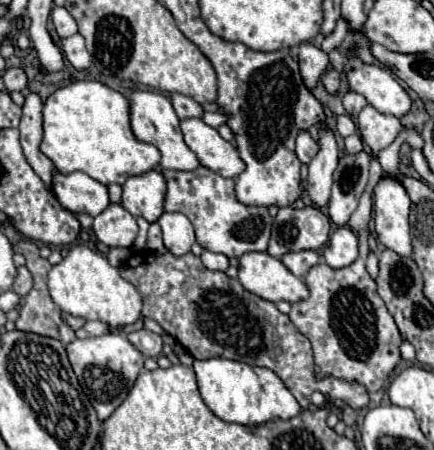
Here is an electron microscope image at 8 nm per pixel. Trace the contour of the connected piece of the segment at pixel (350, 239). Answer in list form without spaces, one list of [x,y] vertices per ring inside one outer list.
[[[338,227],[324,247],[324,259],[330,267],[348,267],[358,257],[358,239],[350,227]]]

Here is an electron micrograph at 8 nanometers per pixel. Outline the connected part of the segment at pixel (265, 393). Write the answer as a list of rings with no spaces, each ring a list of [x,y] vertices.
[[[212,357],[202,361],[194,359],[194,373],[198,381],[198,391],[208,409],[228,423],[262,425],[270,419],[290,419],[302,411],[282,379],[266,367],[248,365],[224,357]]]

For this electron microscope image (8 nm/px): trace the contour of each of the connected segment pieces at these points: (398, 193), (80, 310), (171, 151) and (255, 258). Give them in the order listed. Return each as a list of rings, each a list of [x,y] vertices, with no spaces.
[[[382,177],[376,187],[374,187],[374,219],[376,219],[376,235],[378,241],[396,251],[402,257],[412,255],[412,239],[410,239],[410,223],[408,223],[408,213],[410,213],[411,200],[404,185],[394,179],[394,177]]]
[[[74,245],[58,265],[48,273],[48,289],[52,301],[66,313],[108,323],[110,327],[122,327],[136,323],[142,313],[142,297],[132,283],[122,279],[120,271],[108,263],[108,259],[92,251],[86,245]]]
[[[134,91],[130,95],[130,103],[132,103],[132,109],[130,109],[132,131],[140,141],[146,141],[146,143],[158,147],[158,151],[162,153],[162,161],[160,161],[162,169],[194,171],[200,165],[196,153],[184,143],[180,119],[168,97],[164,97],[162,93],[156,93],[156,91]]]
[[[246,253],[238,265],[240,283],[254,295],[278,303],[296,303],[310,295],[304,279],[292,275],[284,263],[268,253]]]

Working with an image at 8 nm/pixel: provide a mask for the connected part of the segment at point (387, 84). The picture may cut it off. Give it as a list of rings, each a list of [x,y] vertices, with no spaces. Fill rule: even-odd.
[[[358,65],[346,73],[350,89],[364,95],[366,101],[384,115],[404,117],[412,99],[404,87],[392,77],[392,73],[378,65]]]

